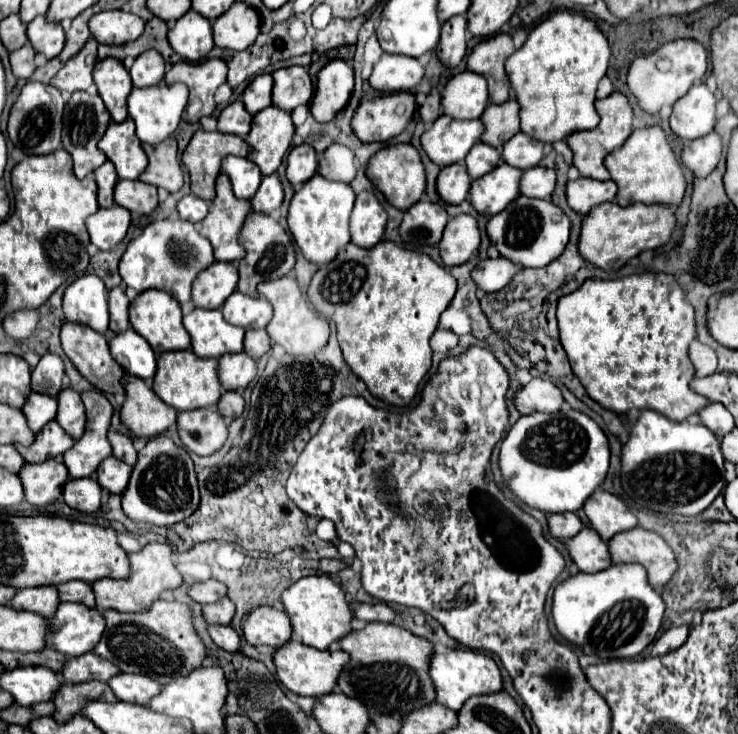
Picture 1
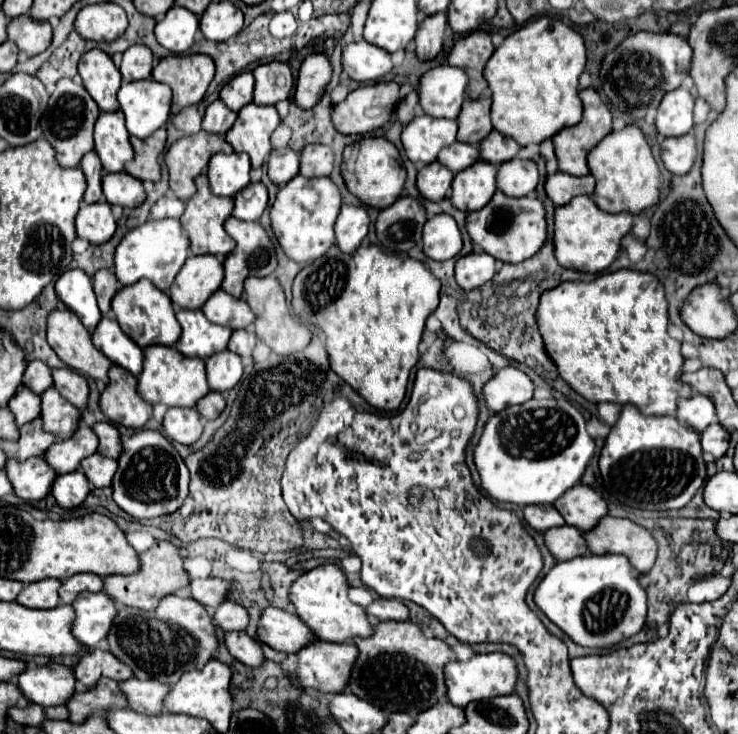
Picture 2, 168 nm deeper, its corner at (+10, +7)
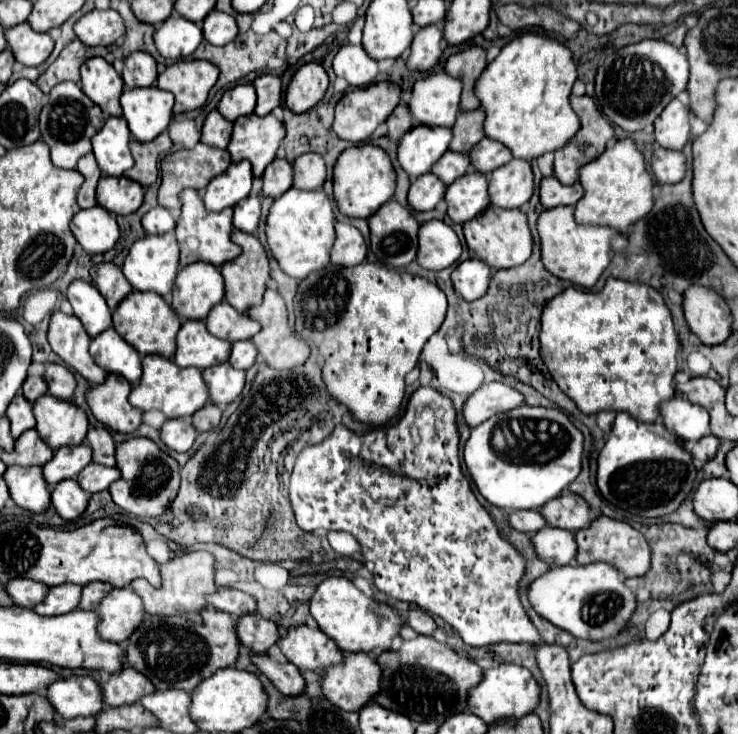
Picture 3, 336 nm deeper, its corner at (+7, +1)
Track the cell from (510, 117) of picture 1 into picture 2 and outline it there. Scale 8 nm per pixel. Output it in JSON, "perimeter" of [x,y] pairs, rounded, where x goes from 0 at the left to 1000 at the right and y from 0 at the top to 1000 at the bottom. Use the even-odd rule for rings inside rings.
{"perimeter":[[[663,132],[630,135],[630,143],[625,146],[625,154],[619,159],[619,168],[622,168],[619,192],[649,198],[652,187],[657,187],[657,181],[665,181],[665,176],[668,176],[663,151],[665,151]]]}

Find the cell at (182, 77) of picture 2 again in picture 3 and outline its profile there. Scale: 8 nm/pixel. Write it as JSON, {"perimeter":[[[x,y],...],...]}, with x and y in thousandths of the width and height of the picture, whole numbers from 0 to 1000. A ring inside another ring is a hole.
{"perimeter":[[[266,80],[263,83],[241,83],[230,91],[225,91],[225,97],[214,102],[214,119],[236,127],[236,132],[238,132],[236,157],[274,146],[282,135],[282,124],[290,119],[293,110],[295,110],[295,94],[285,83],[266,83]]]}

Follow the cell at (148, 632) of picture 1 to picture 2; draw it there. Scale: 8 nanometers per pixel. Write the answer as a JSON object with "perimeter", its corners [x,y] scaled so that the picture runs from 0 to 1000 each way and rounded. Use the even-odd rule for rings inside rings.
{"perimeter":[[[221,813],[207,832],[164,827],[153,843],[145,865],[150,890],[178,909],[186,925],[215,925],[234,933],[251,914],[272,911],[294,887],[297,871],[291,865],[289,843],[278,827],[259,813]]]}

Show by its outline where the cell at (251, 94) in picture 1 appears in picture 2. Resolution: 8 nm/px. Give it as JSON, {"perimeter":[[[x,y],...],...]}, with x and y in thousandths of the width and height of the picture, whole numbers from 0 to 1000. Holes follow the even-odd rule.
{"perimeter":[[[329,97],[324,102],[318,102],[302,121],[299,121],[299,138],[313,149],[313,151],[324,151],[329,143],[343,138],[343,99]]]}

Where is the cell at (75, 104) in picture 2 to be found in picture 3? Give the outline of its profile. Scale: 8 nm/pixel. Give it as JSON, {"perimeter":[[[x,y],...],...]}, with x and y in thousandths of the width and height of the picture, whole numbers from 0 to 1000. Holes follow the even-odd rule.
{"perimeter":[[[100,110],[79,113],[68,124],[68,129],[57,146],[57,154],[54,154],[57,189],[68,200],[70,222],[81,230],[103,230],[106,217],[125,206],[122,189],[127,181],[136,178],[138,170],[141,170],[138,149],[130,140],[125,140]]]}

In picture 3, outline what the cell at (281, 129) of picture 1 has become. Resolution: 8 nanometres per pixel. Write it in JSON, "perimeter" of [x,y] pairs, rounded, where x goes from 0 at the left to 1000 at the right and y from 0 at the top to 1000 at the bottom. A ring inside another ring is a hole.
{"perimeter":[[[347,154],[322,159],[317,165],[317,181],[309,198],[314,219],[336,217],[341,222],[341,236],[352,241],[358,230],[371,219],[374,203],[385,189],[385,168],[369,154],[350,159]]]}

